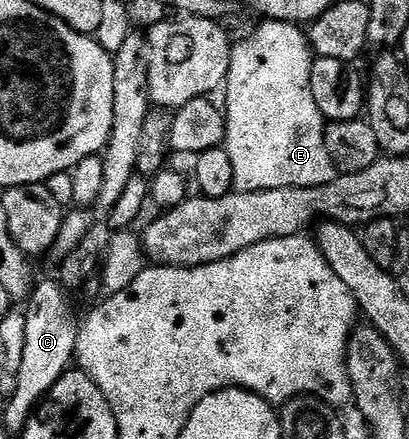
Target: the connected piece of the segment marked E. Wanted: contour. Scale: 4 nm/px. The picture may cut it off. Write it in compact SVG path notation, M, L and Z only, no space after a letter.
M262 20L259 28L251 34L247 40L242 40L230 49L230 69L226 75L224 93L226 92L226 104L224 103L224 115L226 117L226 139L224 149L232 162L232 178L234 188L240 192L259 192L260 190L272 190L273 188L311 188L312 186L324 186L336 178L336 169L332 158L328 154L326 145L327 121L320 114L320 106L316 106L316 98L312 98L310 89L310 75L315 57L307 33L299 25L280 22L279 20Z

